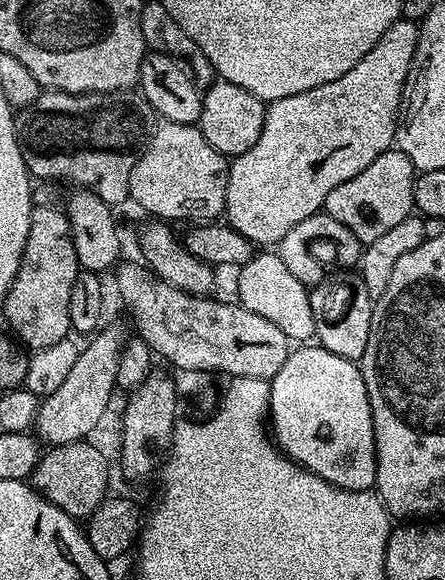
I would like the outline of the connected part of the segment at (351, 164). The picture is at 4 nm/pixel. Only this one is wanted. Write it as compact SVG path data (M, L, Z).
M405 18L396 19L392 22L392 26L388 26L388 30L384 30L384 34L380 34L380 38L376 38L376 46L372 46L372 50L368 50L368 54L364 54L364 58L360 58L360 62L356 62L356 66L352 66L352 70L348 70L348 74L340 74L340 78L336 78L332 82L324 82L312 90L304 90L300 94L288 94L288 98L276 98L269 101L266 104L260 136L256 138L256 142L252 146L248 146L248 150L244 150L244 154L233 157L229 161L226 174L225 223L255 246L277 246L284 238L284 234L288 234L288 230L292 230L292 226L297 226L299 222L304 222L304 218L319 215L323 211L328 194L332 194L332 190L336 190L336 186L340 186L340 182L348 182L348 178L356 178L356 174L360 174L360 170L364 170L364 166L372 166L372 162L376 162L376 158L380 158L380 154L391 151L394 144L394 132L398 128L398 110L402 107L402 92L406 89L408 70L412 66L417 41L418 24Z

